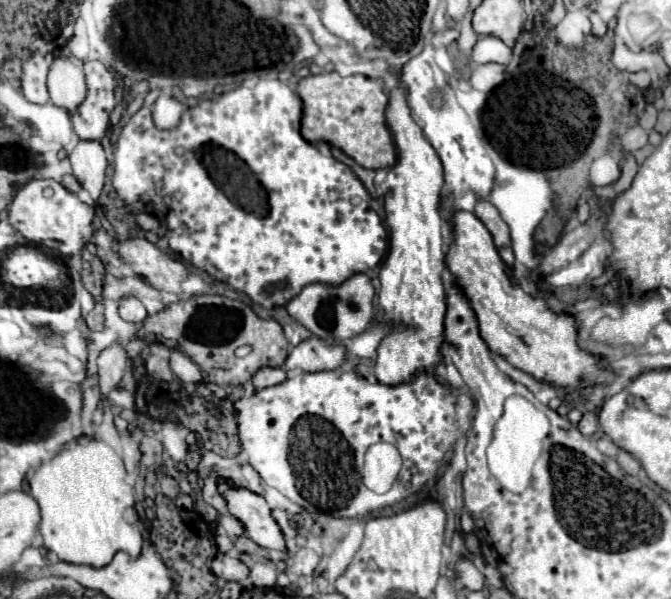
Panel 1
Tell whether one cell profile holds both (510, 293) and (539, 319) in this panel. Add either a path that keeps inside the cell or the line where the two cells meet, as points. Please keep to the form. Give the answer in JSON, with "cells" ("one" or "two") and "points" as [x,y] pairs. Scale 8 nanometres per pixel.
{"cells":"one","points":[[521,298]]}

